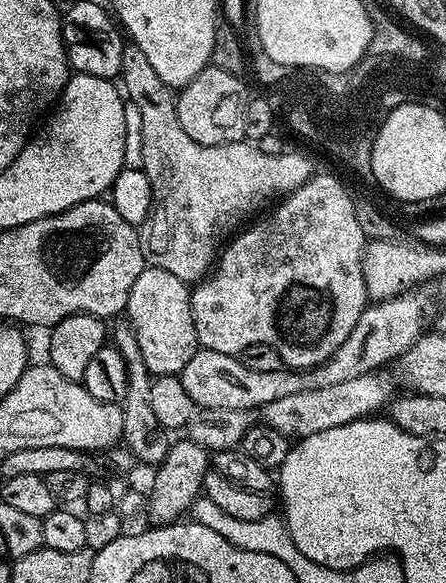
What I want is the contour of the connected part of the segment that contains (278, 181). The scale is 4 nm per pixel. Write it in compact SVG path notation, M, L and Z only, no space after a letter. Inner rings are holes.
M126 43L123 47L119 85L127 100L135 103L135 107L139 107L139 116L143 123L141 168L145 170L153 192L153 206L147 219L139 227L141 250L145 256L146 266L154 265L163 271L171 271L175 279L186 283L200 281L212 270L219 256L219 250L223 245L221 237L228 238L234 231L240 230L250 218L260 214L270 203L289 196L314 176L315 168L313 169L312 163L303 154L294 151L267 155L260 150L257 143L250 143L245 139L232 141L226 145L195 143L195 139L191 139L191 135L187 135L187 131L179 127L177 93L167 83L163 83L163 79L159 79L159 74L155 72L155 67L151 67L147 55L143 55L143 51L139 51L139 47L132 43Z

